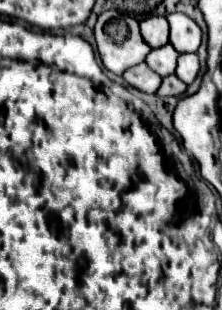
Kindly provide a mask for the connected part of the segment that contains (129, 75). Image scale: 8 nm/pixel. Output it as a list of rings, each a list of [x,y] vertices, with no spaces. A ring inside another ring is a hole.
[[[146,62],[128,68],[122,76],[124,76],[124,80],[126,80],[130,86],[138,88],[140,92],[148,92],[148,94],[156,92],[156,90],[160,88],[160,84],[162,84],[162,76],[156,74],[154,70],[150,70],[150,66],[148,66]]]

